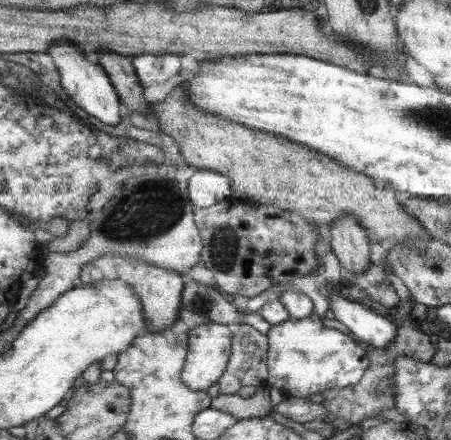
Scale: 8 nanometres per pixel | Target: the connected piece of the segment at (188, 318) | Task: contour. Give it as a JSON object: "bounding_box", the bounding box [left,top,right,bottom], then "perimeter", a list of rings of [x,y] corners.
{"bounding_box":[176,281,244,329],"perimeter":[[[190,281],[183,290],[181,311],[176,322],[183,321],[188,329],[207,323],[228,325],[244,323],[244,315],[233,305],[232,299],[220,293],[216,286]]]}

